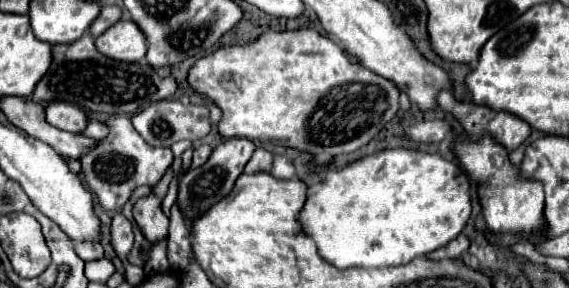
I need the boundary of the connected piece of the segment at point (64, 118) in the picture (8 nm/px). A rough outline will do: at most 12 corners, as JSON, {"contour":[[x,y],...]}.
{"contour":[[53,102],[45,108],[47,122],[79,134],[87,114],[73,104]]}

